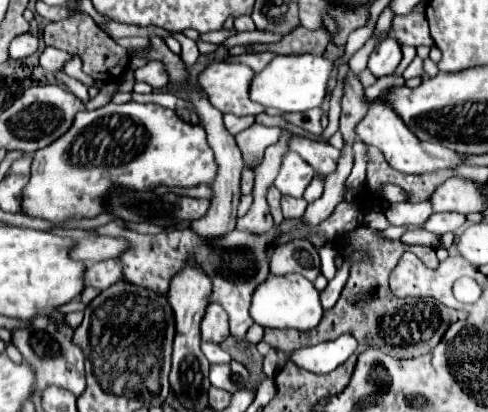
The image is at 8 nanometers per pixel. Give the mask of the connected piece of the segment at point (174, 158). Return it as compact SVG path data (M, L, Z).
M109 102L107 106L93 112L79 112L73 128L65 136L61 136L61 140L55 140L53 146L33 154L31 180L25 186L25 214L39 216L55 224L61 224L71 216L93 218L101 214L101 202L105 198L105 192L109 192L113 184L137 190L147 190L161 184L191 188L195 184L209 184L215 178L215 172L217 166L213 160L213 152L207 146L201 126L183 122L175 114L175 110L167 110L155 104L127 102L119 106Z

